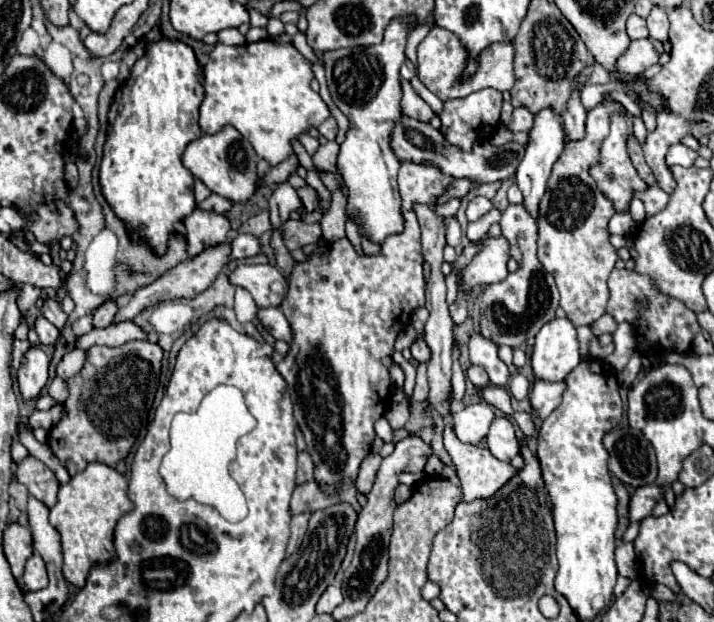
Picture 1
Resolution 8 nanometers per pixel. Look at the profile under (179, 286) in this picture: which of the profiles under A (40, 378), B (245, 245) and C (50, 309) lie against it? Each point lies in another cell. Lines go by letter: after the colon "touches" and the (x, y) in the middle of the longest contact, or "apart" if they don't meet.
A: apart
B: touches (230, 250)
C: apart

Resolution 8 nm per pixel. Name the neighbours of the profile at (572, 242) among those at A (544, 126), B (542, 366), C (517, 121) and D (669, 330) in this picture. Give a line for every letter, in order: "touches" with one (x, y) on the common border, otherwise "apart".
A: touches (548, 177)
B: touches (570, 321)
C: apart
D: touches (608, 289)

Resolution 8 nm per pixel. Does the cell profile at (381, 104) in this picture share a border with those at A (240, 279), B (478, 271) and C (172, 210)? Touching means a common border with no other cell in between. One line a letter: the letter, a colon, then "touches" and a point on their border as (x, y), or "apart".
A: apart
B: apart
C: apart

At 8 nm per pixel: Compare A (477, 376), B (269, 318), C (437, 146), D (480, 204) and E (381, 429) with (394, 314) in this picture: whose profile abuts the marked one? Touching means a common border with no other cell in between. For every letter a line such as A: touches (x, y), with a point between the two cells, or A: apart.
A: apart
B: touches (288, 322)
C: touches (431, 162)
D: apart
E: touches (374, 423)

